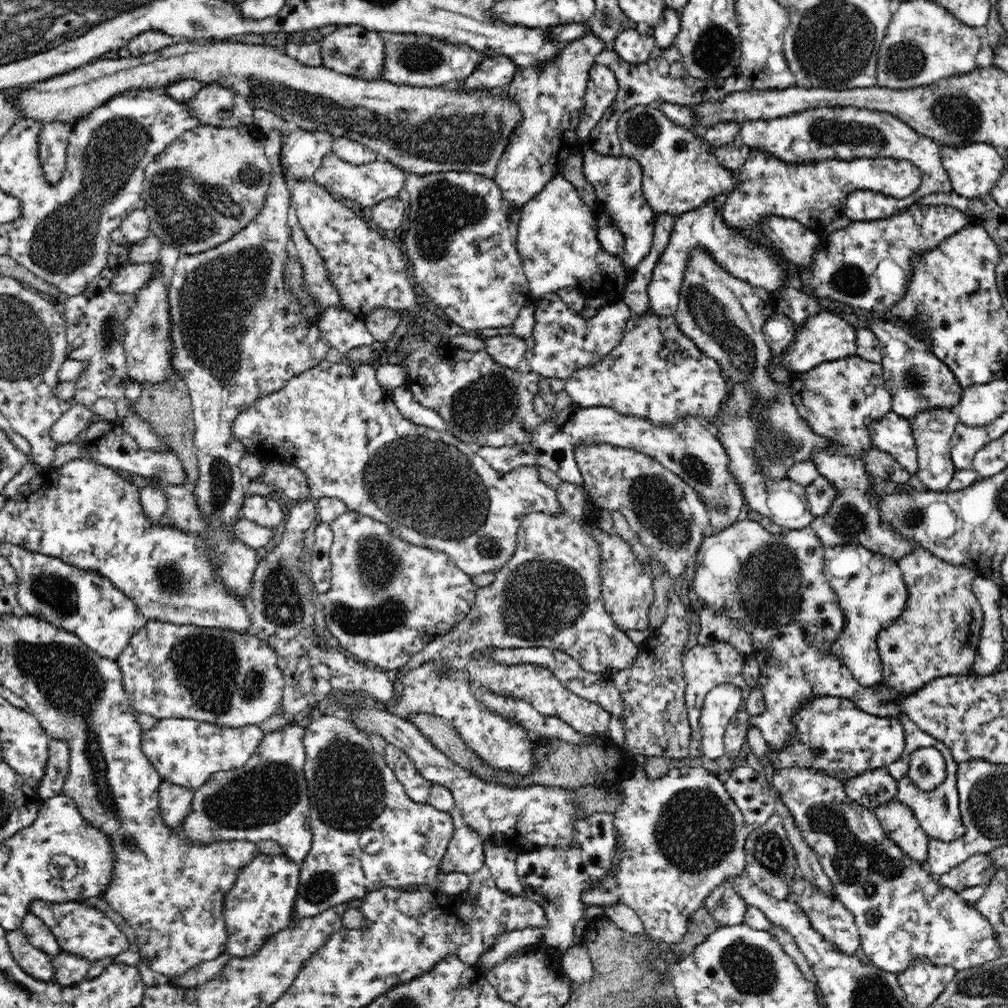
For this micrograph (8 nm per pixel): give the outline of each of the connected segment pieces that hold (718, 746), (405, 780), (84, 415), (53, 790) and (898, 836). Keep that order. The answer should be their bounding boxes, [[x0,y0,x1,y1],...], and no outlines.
[[700,683,743,760],[385,743,433,803],[51,400,90,445],[37,739,70,800],[872,798,928,865]]

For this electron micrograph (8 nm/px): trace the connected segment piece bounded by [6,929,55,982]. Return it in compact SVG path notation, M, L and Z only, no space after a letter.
M21 929L8 931L6 938L12 956L24 972L40 981L54 982L55 970L50 955L32 946Z

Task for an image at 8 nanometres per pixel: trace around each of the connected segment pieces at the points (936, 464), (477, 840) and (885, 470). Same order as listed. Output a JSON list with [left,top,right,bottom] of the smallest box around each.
[[910,408,959,492],[438,825,485,874],[865,448,911,485]]

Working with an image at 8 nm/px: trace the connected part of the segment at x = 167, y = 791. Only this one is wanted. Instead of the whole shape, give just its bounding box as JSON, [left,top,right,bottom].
[158,778,193,832]

